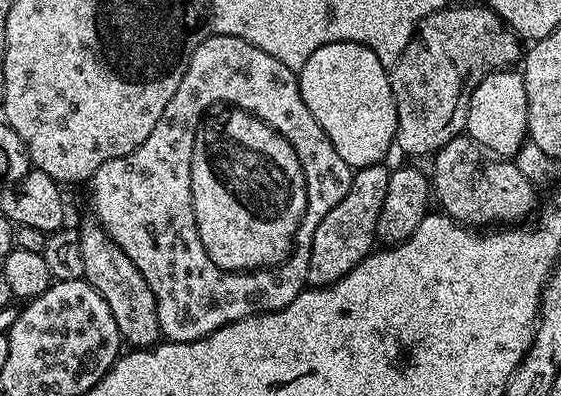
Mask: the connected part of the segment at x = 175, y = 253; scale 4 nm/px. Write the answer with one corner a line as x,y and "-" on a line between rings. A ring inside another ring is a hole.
211,33
199,44
196,52
192,52
188,68
184,72
184,80
180,80
180,88
176,88
172,100
168,100
168,108
164,108
160,120
156,120
152,136
148,136
148,140
144,140
144,144
140,144
136,152
116,160
108,160
108,164
100,164
100,168
96,168
96,172
88,180
88,187
90,186
90,206
94,209
93,217
98,225
113,242
120,244
128,260
132,260
132,264
140,268
140,276
148,280
148,288
152,288
161,337
171,342
195,342
236,320
288,308
288,304
292,304
292,300
296,300
296,296
307,289
312,236
316,236
320,220
324,220
324,216
328,216
328,212
332,212
332,208
336,208
336,204
340,204
340,200
348,196
348,188
353,179
354,170
344,164
344,160
340,160
340,152
332,148
332,140
328,140
324,128
316,124
316,116
308,112
308,104
304,104
304,96
300,96
297,73
280,64
276,56
268,56
268,52
248,44
248,40
-
217,102
227,102
227,107
235,110
248,110
264,125
280,132
280,136
284,136
288,144
292,144
304,172
306,207
294,237
294,249
283,262
265,270
239,272
220,268
208,256
196,228
192,200
192,152
198,128
204,122
202,113

